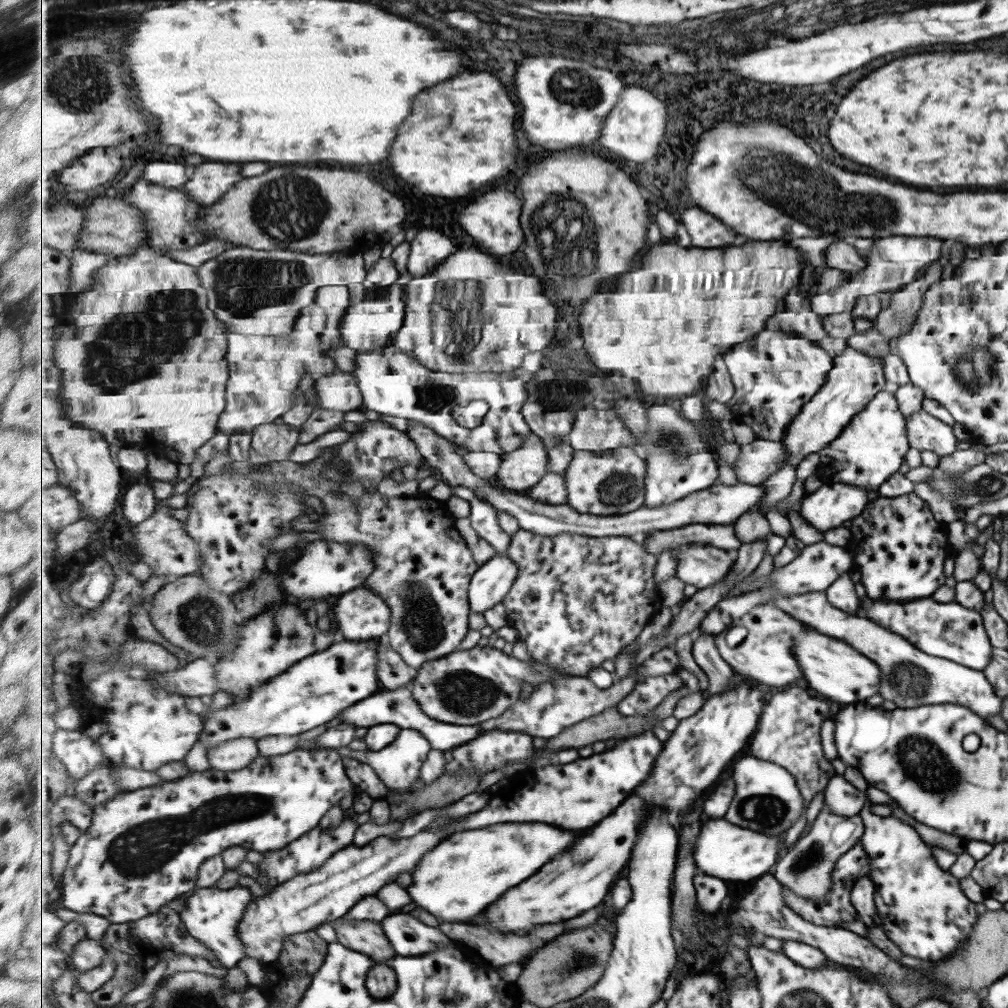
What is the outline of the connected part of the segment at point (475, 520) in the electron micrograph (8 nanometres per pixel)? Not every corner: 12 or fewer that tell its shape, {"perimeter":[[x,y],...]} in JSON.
{"perimeter":[[465,486],[451,493],[469,503],[473,530],[499,554],[513,537],[501,527],[497,508]]}

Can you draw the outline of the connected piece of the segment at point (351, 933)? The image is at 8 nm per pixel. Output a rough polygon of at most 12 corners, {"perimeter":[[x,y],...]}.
{"perimeter":[[337,920],[337,941],[383,963],[397,956],[381,924]]}

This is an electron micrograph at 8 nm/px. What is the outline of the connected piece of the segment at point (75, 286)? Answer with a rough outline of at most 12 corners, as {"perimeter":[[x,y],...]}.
{"perimeter":[[75,250],[68,295],[86,292],[115,256]]}

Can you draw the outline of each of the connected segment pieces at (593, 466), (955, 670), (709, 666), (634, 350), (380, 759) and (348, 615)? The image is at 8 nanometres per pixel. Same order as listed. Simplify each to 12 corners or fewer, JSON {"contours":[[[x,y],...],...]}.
{"contours":[[[637,448],[575,449],[568,503],[617,516],[645,505]],[[824,591],[777,596],[881,674],[896,708],[955,704],[984,721],[1001,699],[983,672],[921,652]],[[697,633],[693,654],[708,674],[709,692],[729,692],[736,669],[717,636]],[[785,241],[661,243],[585,299],[585,350],[691,396],[799,285]],[[404,728],[381,751],[349,751],[389,789],[411,791],[433,746]],[[367,587],[339,596],[340,638],[379,640],[390,604]]]}

